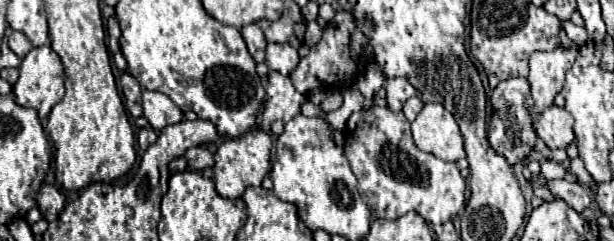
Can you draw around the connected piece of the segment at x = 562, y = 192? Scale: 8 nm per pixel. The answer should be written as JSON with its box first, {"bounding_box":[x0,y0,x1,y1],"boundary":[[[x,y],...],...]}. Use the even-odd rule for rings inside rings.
{"bounding_box":[546,179,592,211],"boundary":[[[548,179],[546,187],[562,201],[566,201],[574,211],[582,211],[592,203],[590,193],[580,187],[580,183],[568,183],[566,179]]]}

